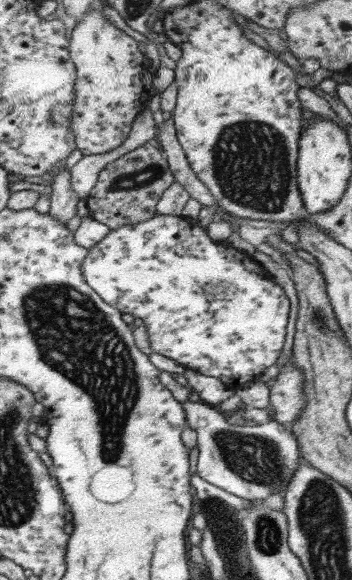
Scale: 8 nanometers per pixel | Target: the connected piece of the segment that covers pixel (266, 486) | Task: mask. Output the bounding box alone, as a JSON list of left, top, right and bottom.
[181,400,301,500]

